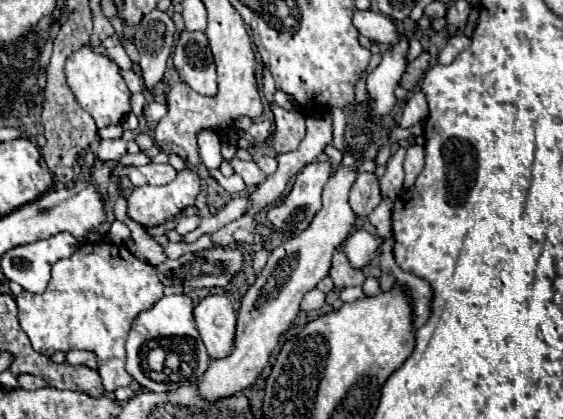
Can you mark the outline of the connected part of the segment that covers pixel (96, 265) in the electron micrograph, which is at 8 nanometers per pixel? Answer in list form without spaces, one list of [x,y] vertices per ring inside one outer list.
[[[86,242],[82,244],[70,258],[58,260],[52,266],[52,278],[48,282],[46,292],[32,294],[22,292],[16,296],[18,304],[18,320],[22,330],[28,334],[32,348],[36,352],[42,352],[46,356],[52,356],[54,352],[62,350],[92,350],[98,356],[98,374],[102,378],[102,384],[106,392],[114,392],[120,386],[130,386],[132,376],[126,372],[126,352],[124,342],[130,330],[132,320],[146,308],[150,308],[156,300],[160,300],[164,286],[154,276],[154,268],[148,262],[138,260],[126,246],[106,244],[106,242]]]

